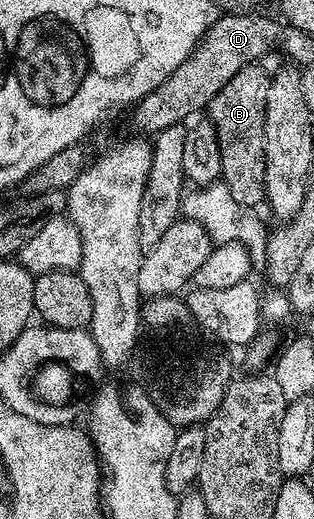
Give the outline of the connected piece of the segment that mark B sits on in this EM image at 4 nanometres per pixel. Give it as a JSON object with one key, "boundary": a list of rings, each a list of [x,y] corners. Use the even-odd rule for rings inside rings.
{"boundary":[[[258,64],[241,68],[208,103],[206,116],[217,132],[221,149],[220,178],[230,188],[230,196],[238,204],[259,207],[264,196],[264,121],[266,120],[266,92],[270,92],[270,75]]]}

